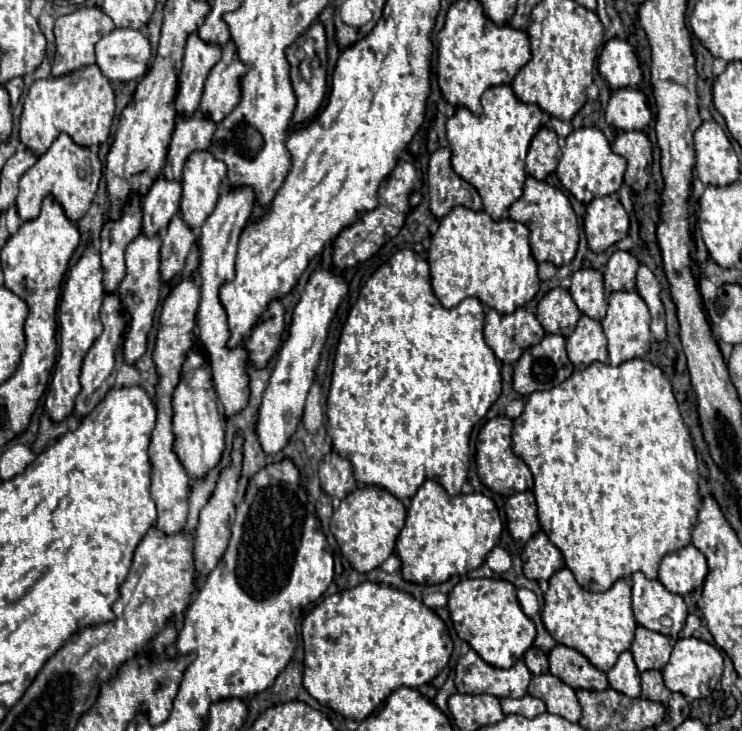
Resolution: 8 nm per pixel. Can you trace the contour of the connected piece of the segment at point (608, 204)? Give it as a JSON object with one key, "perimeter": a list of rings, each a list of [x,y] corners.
{"perimeter":[[[603,196],[587,204],[583,226],[589,248],[599,254],[627,236],[629,216],[619,198]]]}

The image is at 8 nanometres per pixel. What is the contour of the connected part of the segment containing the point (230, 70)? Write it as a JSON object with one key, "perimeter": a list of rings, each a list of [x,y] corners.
{"perimeter":[[[229,40],[223,48],[221,60],[207,76],[201,112],[211,116],[213,122],[221,122],[241,100],[241,76],[247,74],[247,64],[237,58],[235,44]]]}

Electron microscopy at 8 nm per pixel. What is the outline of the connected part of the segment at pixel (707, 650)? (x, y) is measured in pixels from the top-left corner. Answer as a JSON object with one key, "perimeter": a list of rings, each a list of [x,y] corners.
{"perimeter":[[[691,636],[677,640],[671,652],[671,660],[663,668],[663,678],[665,678],[665,686],[671,692],[681,692],[685,698],[695,700],[695,698],[705,698],[713,692],[713,688],[721,680],[721,672],[723,672],[723,654],[719,652],[719,648]]]}

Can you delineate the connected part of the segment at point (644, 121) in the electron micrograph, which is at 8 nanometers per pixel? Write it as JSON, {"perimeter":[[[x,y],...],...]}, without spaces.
{"perimeter":[[[635,88],[613,90],[607,106],[607,124],[621,130],[645,130],[651,122],[651,110],[643,92]]]}

